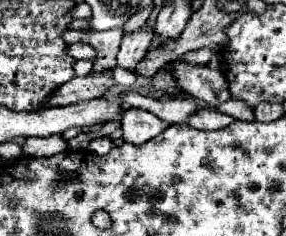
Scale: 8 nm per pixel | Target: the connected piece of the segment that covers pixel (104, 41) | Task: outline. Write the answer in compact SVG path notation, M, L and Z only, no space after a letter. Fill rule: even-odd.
M67 29L67 33L63 35L67 43L75 43L75 41L87 41L95 51L97 51L97 61L99 67L115 67L115 57L121 45L121 37L123 31L121 29L111 29L111 31L101 31L101 33L77 33Z

